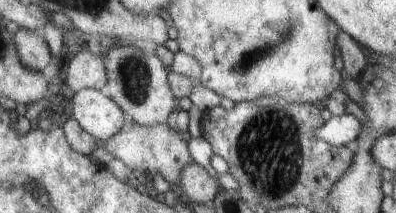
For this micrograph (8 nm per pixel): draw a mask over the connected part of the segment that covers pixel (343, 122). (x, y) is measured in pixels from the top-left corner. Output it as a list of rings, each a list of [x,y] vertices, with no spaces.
[[[345,114],[329,118],[319,131],[319,137],[330,145],[347,145],[357,140],[363,125],[354,115]]]

